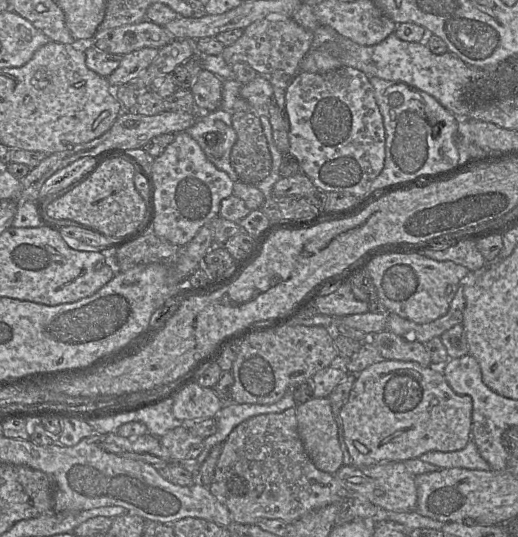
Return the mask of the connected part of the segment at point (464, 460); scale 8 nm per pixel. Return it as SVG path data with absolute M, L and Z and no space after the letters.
M470 439L462 450L452 452L429 451L419 459L424 462L445 468L465 468L471 470L490 470L488 462L480 455L478 448Z

